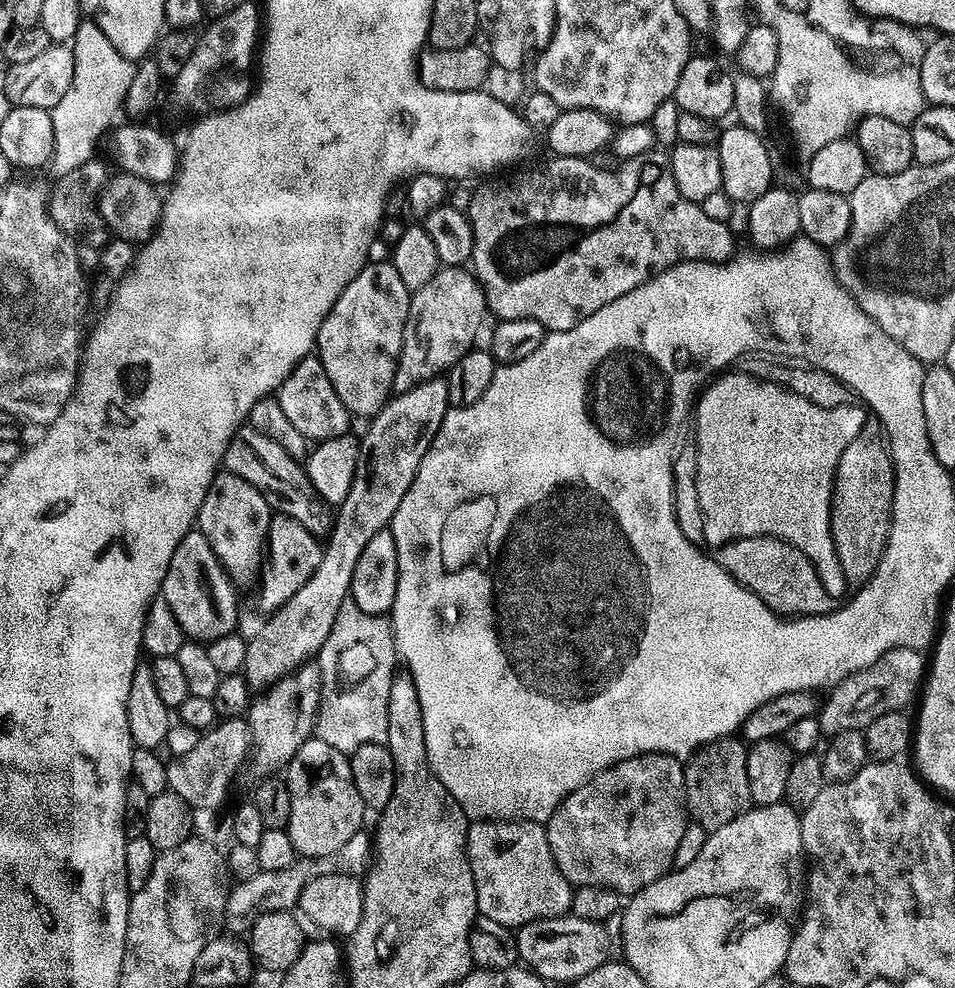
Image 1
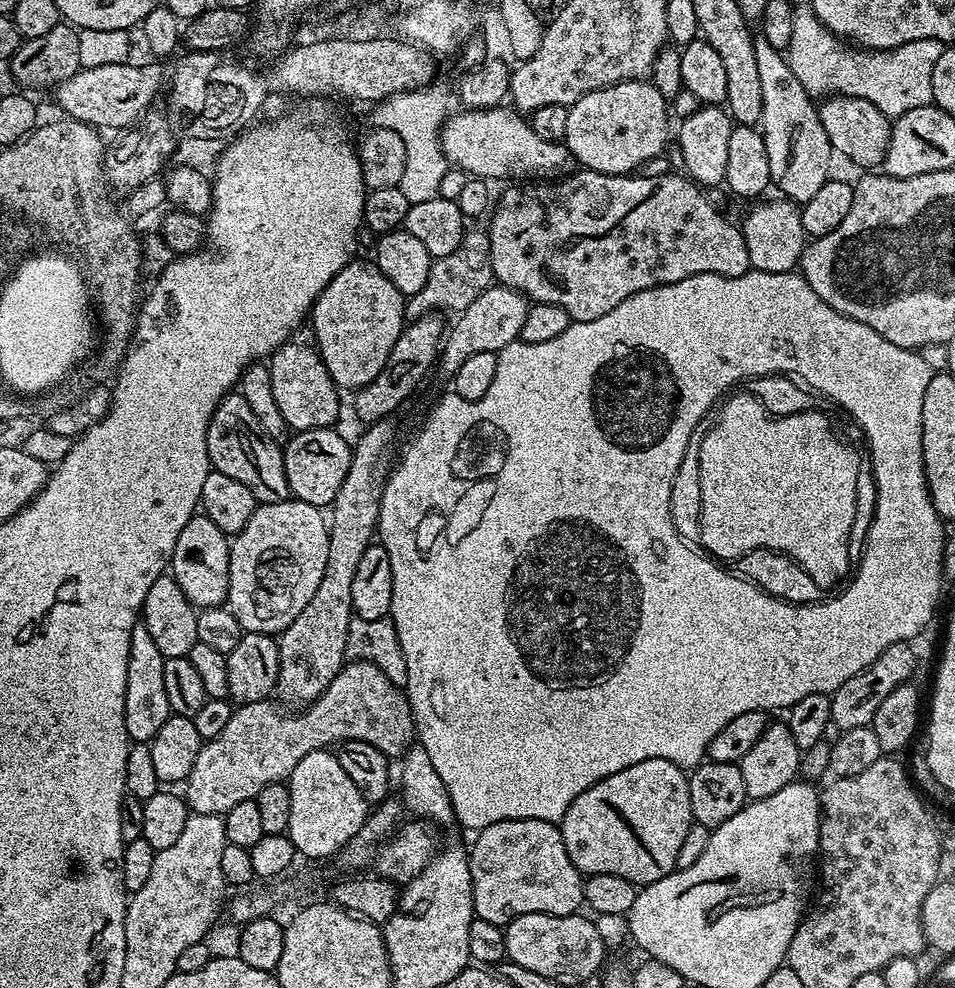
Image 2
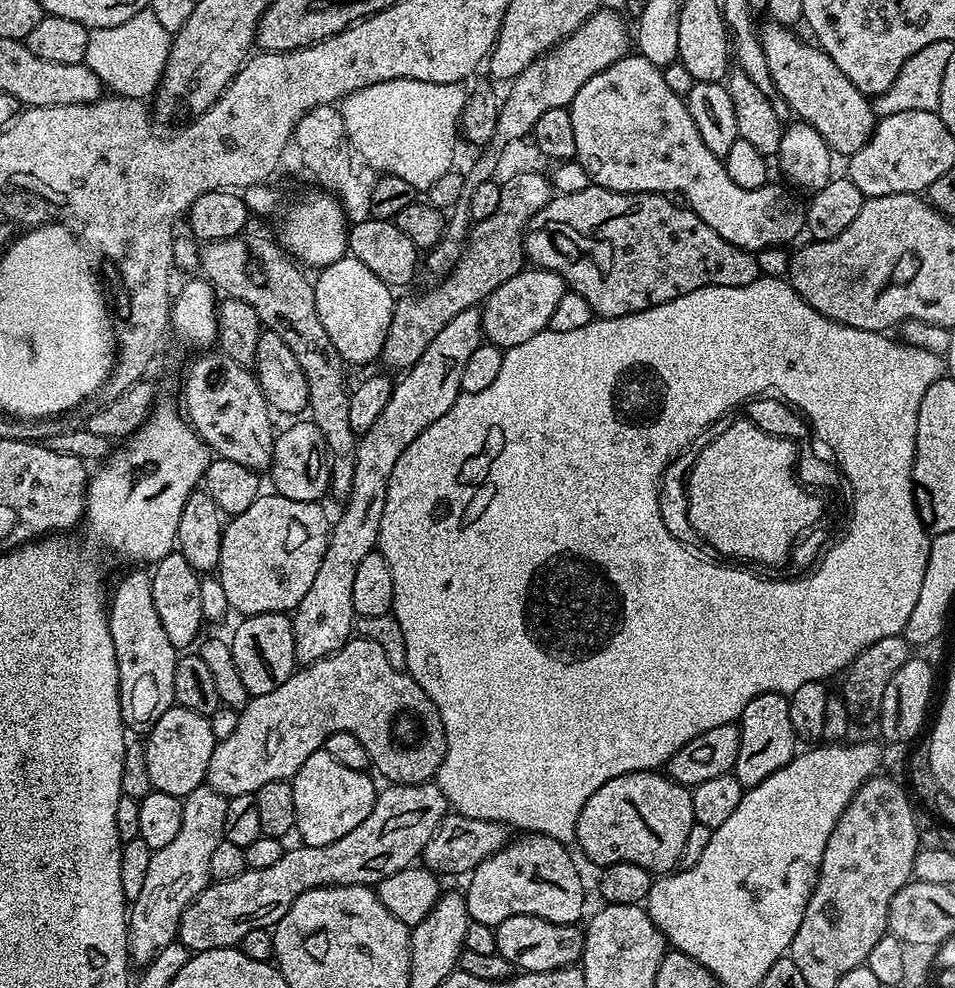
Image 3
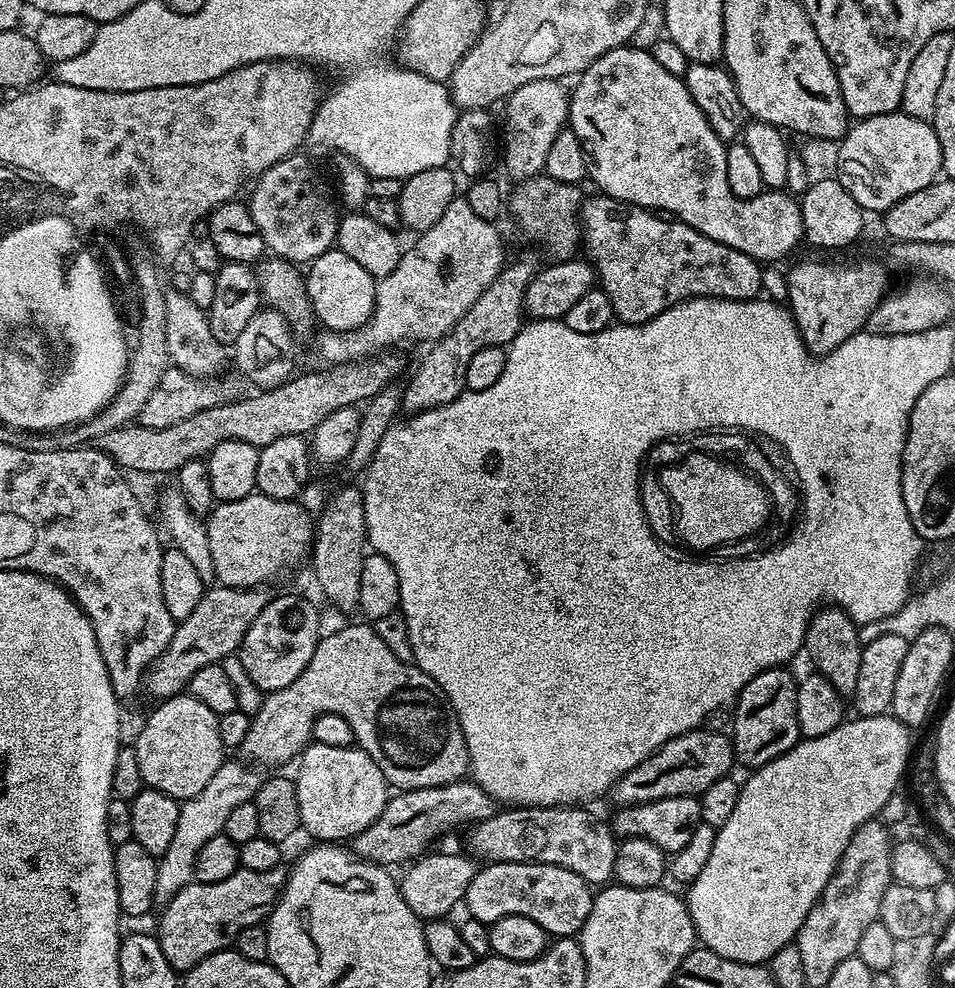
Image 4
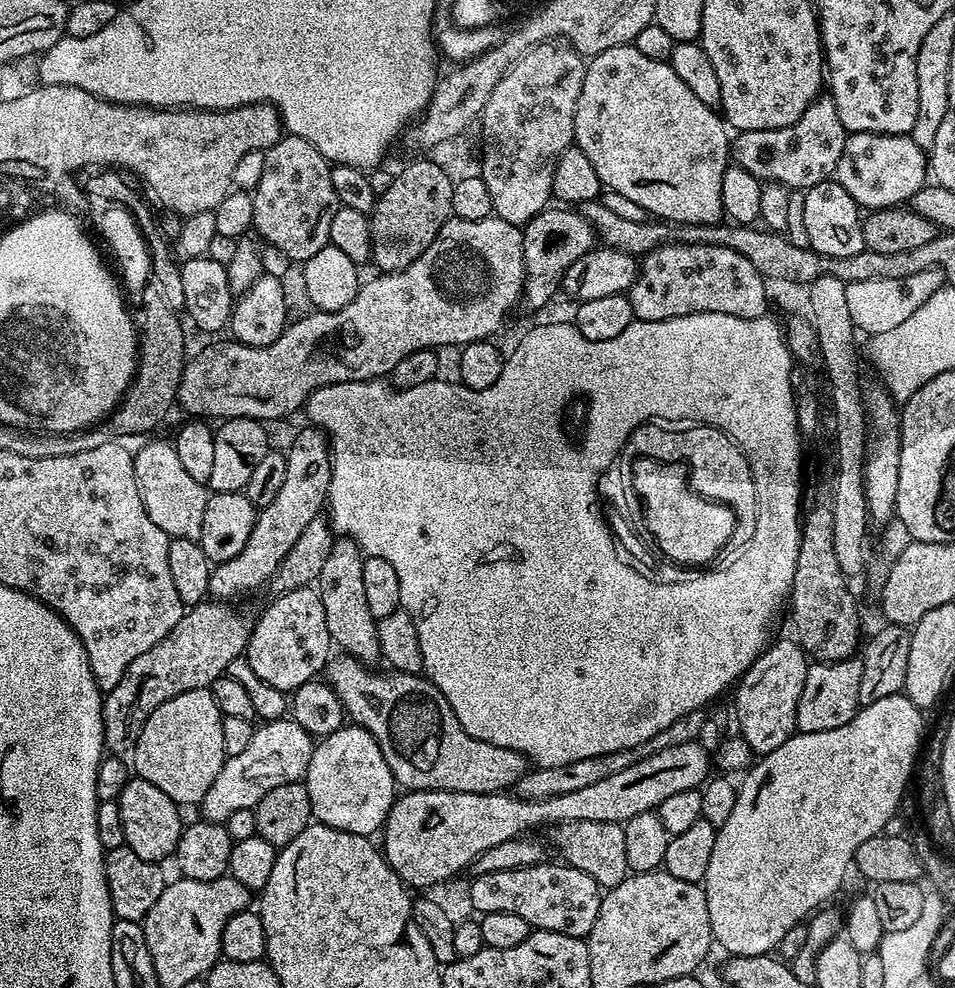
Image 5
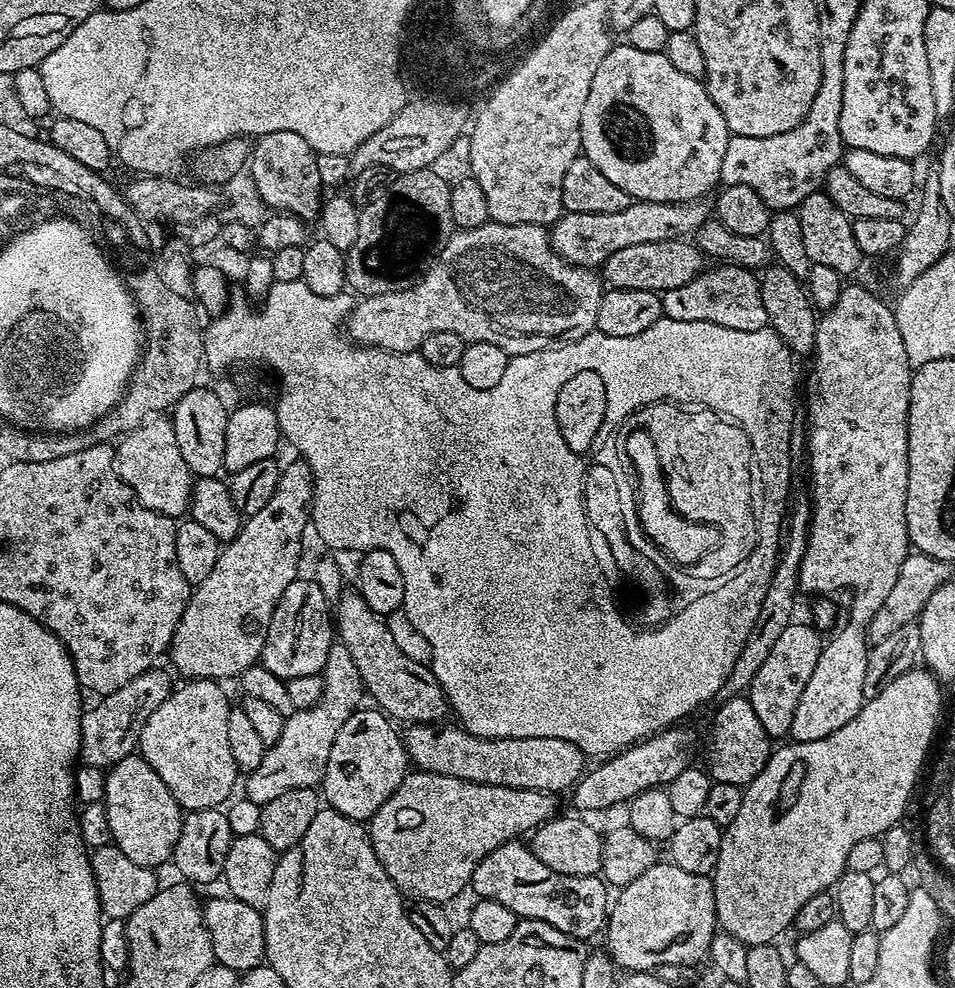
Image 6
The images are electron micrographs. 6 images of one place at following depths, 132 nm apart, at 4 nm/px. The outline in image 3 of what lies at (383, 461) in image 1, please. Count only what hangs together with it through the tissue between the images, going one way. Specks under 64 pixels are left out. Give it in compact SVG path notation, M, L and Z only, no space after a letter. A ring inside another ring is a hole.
M528 266L523 272L514 274L514 278L502 282L498 290L490 293L482 305L480 325L484 328L487 343L507 350L534 338L534 334L545 331L558 302L562 302L565 291L566 285L561 276L545 268Z

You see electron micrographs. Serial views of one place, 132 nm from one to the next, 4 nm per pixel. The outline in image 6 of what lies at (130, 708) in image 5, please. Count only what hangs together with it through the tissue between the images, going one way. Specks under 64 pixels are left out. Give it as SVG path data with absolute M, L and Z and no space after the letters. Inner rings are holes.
M153 666L148 671L138 674L138 678L126 682L126 686L122 686L122 690L114 690L108 696L99 697L95 701L97 704L89 712L87 709L83 713L80 721L80 756L87 767L104 770L137 751L140 735L150 714L154 714L154 710L158 710L158 706L162 706L162 702L166 702L166 698L174 691L174 683L172 684L171 678L166 673L159 672L158 669L159 667Z

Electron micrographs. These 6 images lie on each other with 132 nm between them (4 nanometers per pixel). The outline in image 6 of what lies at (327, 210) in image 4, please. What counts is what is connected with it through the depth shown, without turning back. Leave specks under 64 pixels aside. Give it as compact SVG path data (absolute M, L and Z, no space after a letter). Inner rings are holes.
M278 130L274 134L255 137L250 148L248 169L254 176L258 194L277 213L288 213L305 222L315 221L322 207L322 185L318 174L317 152L302 138L290 130Z

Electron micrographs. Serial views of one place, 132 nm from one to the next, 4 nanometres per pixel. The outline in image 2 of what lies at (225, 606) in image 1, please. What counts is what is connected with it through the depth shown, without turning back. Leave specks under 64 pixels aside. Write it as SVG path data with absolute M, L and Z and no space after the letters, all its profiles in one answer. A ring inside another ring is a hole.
M206 515L192 516L190 522L182 526L182 534L178 534L178 542L174 542L170 575L178 582L193 608L219 608L227 601L229 547L229 537L218 530Z

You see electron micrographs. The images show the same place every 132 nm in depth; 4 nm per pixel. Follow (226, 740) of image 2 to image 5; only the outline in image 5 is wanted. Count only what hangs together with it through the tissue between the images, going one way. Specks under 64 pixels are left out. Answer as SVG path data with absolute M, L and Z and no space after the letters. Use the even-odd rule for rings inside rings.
M340 654L336 660L336 673L330 677L340 701L344 703L347 719L353 725L364 728L378 742L378 750L382 750L382 758L386 758L386 766L394 774L397 785L401 789L414 792L469 792L470 794L486 794L487 792L504 792L513 789L525 772L529 771L530 761L520 752L510 750L506 746L494 746L490 742L482 742L478 738L468 736L462 730L462 722L450 710L450 702L434 686L427 676L406 674L405 672L372 672L369 665L360 663L354 657Z

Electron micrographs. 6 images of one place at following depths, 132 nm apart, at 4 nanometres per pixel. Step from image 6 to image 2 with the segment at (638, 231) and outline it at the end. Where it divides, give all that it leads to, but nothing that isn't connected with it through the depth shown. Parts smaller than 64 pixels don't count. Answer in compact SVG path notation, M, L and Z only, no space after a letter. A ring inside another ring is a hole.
M385 418L367 425L360 441L355 441L350 470L346 470L346 482L338 490L330 505L328 541L330 554L326 558L326 575L318 582L314 598L290 622L290 626L279 637L280 657L275 695L284 706L307 706L313 704L334 682L334 678L346 663L348 656L348 630L353 618L350 602L350 578L362 559L362 554L374 542L380 522L380 494L384 480L384 466L388 451L396 440L396 428L391 419ZM332 512L332 516L331 516ZM280 696L280 697L279 697ZM296 704L296 705L292 705Z

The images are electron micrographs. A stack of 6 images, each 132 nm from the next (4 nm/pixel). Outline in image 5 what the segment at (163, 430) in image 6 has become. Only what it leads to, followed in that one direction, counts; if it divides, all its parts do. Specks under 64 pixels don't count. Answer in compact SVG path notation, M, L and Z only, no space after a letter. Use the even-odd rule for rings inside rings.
M152 440L134 452L136 481L146 506L146 514L154 526L174 540L199 541L202 534L202 514L206 514L206 502L210 492L205 485L194 482L190 473L182 467L176 453L175 443Z

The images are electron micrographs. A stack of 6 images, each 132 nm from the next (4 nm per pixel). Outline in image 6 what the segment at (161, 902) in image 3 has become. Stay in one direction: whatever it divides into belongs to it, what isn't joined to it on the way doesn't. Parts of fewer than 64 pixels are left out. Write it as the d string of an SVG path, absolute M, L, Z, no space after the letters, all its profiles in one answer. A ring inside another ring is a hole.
M339 642L333 643L328 655L328 665L322 675L323 698L312 708L301 708L287 717L282 738L267 745L262 762L258 762L258 770L247 773L246 796L254 803L263 806L266 802L274 802L278 794L286 794L286 790L316 788L323 781L326 762L330 762L334 738L338 738L338 730L342 730L346 718L350 718L353 712L361 707L360 699L365 699L366 689L358 674L358 666L354 666L346 646Z

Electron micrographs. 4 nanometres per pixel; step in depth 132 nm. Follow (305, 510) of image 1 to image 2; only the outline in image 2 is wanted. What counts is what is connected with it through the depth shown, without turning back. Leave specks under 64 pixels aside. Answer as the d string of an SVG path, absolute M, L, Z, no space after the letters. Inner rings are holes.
M233 390L220 399L219 406L210 418L206 446L209 465L215 471L242 482L242 486L246 486L246 490L250 490L260 504L289 499L281 445L271 440L262 426L258 426L258 418L250 414L250 406L239 391Z

